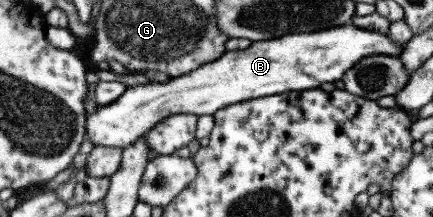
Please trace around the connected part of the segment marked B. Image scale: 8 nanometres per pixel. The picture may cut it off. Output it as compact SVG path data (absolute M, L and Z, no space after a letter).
M351 22L330 30L288 34L280 38L251 42L246 49L224 51L217 59L212 59L212 62L204 63L186 74L168 78L163 82L150 82L125 87L124 92L114 102L97 106L93 112L86 114L84 136L90 140L92 146L102 145L123 149L144 135L157 122L170 115L184 113L196 116L211 115L225 106L248 99L280 94L284 91L316 89L322 82L334 83L336 80L341 80L342 74L350 66L354 66L360 58L366 58L370 54L384 54L384 56L398 58L402 48L404 45L395 44L387 33L381 34L380 32L362 30L353 26Z

